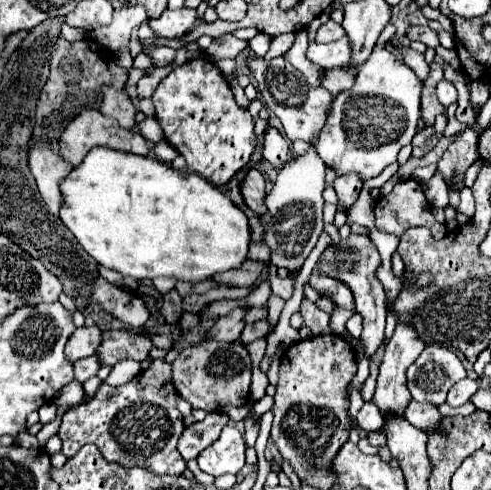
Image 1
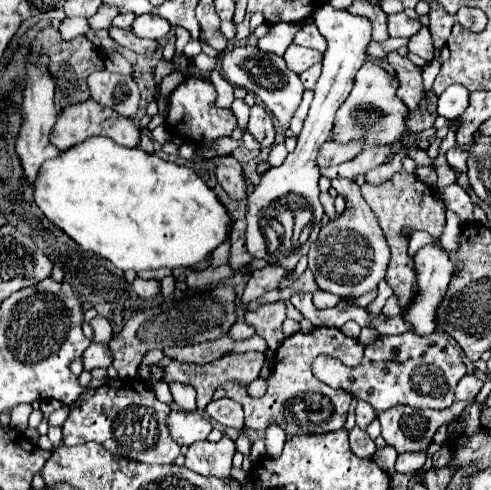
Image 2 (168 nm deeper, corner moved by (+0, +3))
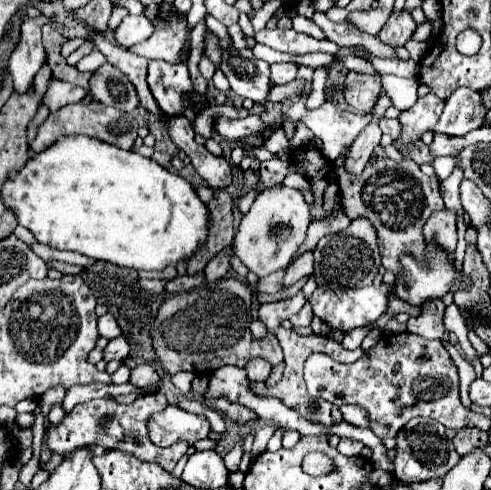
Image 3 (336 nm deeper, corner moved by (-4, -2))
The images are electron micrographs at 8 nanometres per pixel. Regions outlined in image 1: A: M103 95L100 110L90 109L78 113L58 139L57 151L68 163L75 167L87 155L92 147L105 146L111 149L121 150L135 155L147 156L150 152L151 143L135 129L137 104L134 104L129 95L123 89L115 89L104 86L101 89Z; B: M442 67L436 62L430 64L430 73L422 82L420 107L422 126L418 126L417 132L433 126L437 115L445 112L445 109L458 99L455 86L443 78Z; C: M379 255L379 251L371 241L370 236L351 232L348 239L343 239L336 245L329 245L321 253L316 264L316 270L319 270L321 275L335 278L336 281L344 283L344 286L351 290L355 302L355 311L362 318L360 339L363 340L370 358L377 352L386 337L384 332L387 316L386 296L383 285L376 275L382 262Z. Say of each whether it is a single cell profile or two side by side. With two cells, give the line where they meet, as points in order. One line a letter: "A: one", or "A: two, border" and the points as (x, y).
A: two, border (99, 110), (107, 116), (113, 117), (124, 128), (134, 129)
B: two, border (443, 78), (436, 85), (435, 93), (437, 100), (445, 108)
C: one

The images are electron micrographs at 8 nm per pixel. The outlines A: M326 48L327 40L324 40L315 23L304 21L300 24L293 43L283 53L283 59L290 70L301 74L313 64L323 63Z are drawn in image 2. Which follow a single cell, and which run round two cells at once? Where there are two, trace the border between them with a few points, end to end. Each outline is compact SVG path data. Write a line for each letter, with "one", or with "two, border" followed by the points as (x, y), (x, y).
A: two, border (293, 43), (298, 43), (304, 47), (312, 47), (323, 53)

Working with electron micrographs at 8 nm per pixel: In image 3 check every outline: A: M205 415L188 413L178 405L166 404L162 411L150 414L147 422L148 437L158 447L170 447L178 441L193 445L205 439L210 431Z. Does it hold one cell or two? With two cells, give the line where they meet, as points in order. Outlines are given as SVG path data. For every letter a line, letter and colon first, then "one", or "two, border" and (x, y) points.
A: one

